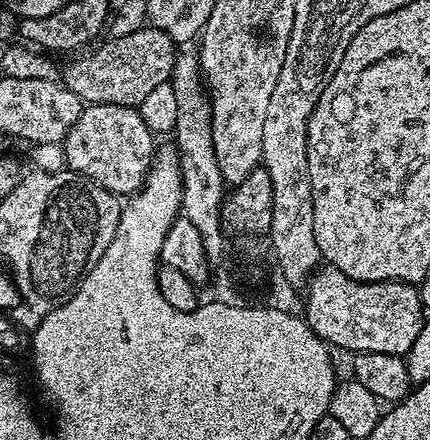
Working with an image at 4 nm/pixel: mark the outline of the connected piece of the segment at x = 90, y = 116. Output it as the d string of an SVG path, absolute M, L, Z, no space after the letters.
M115 104L83 107L80 118L76 118L64 141L69 171L87 176L89 180L104 186L104 190L122 198L139 191L146 181L146 173L150 171L150 162L156 151L154 136L145 118L137 107L125 108Z

